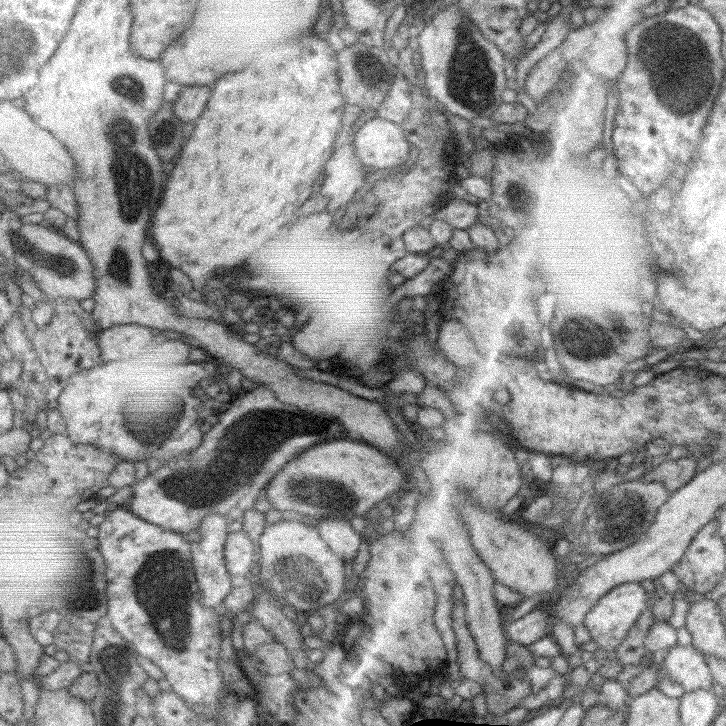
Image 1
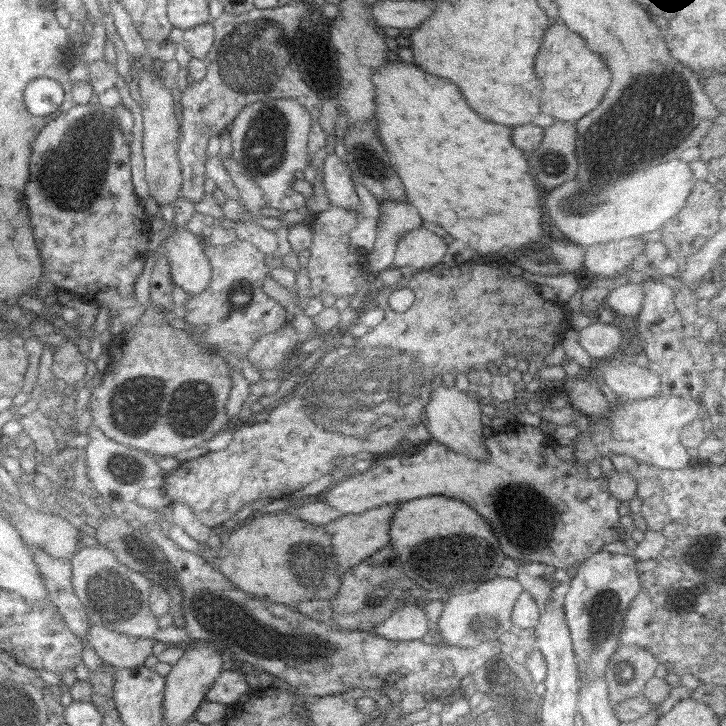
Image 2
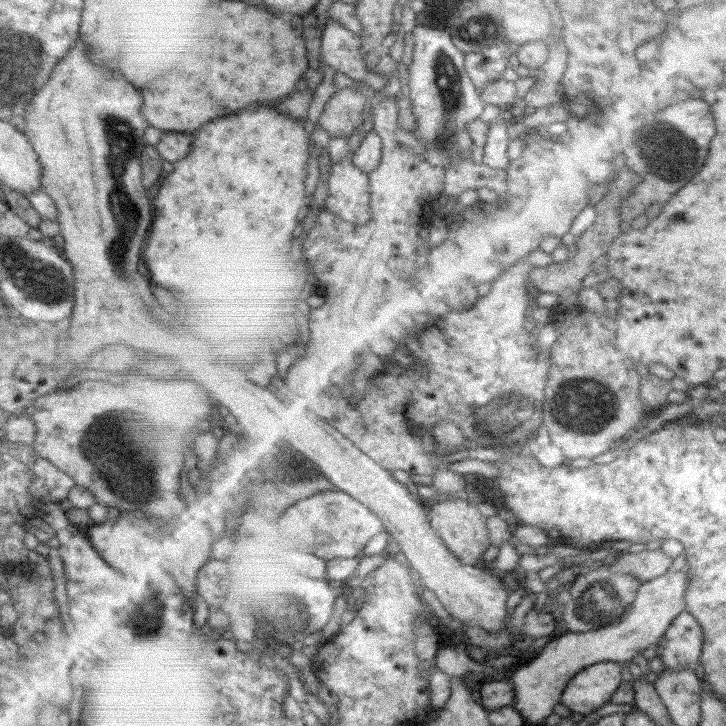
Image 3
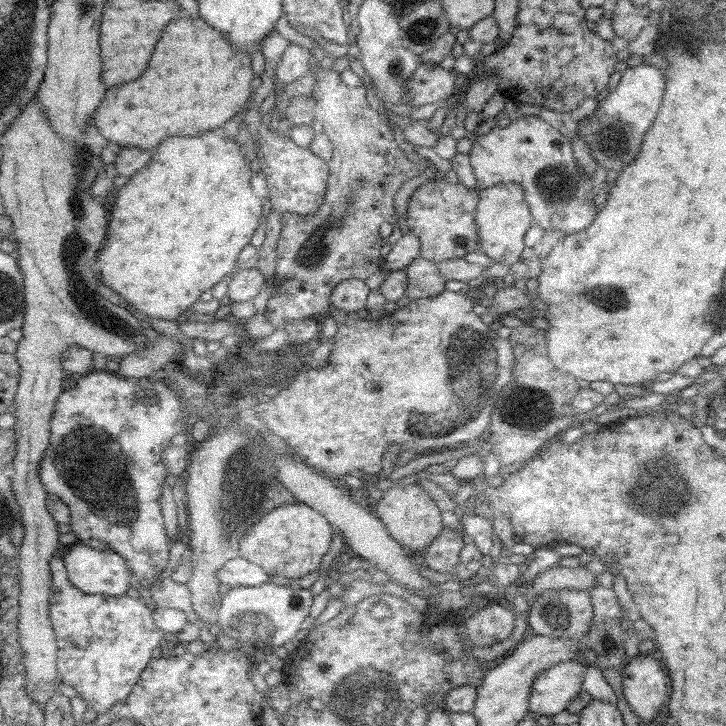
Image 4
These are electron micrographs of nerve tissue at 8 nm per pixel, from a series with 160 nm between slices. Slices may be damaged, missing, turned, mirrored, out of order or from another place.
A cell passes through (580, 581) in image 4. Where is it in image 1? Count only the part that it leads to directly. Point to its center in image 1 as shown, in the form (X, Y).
(677, 472)

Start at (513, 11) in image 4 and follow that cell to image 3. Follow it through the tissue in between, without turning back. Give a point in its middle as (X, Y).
(546, 92)

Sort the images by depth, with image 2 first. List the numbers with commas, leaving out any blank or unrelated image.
2, 1, 3, 4

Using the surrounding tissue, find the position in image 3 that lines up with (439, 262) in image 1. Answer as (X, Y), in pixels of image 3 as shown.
(419, 336)

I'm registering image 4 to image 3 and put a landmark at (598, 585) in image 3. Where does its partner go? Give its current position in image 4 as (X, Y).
(553, 586)

